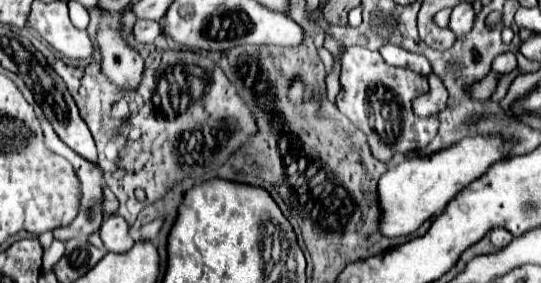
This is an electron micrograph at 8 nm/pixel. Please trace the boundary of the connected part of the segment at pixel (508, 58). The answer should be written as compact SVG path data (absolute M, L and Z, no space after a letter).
M503 53L503 55L497 55L491 63L491 71L499 73L499 75L505 75L505 73L511 73L513 69L517 67L517 61L515 61L515 55L513 53Z

